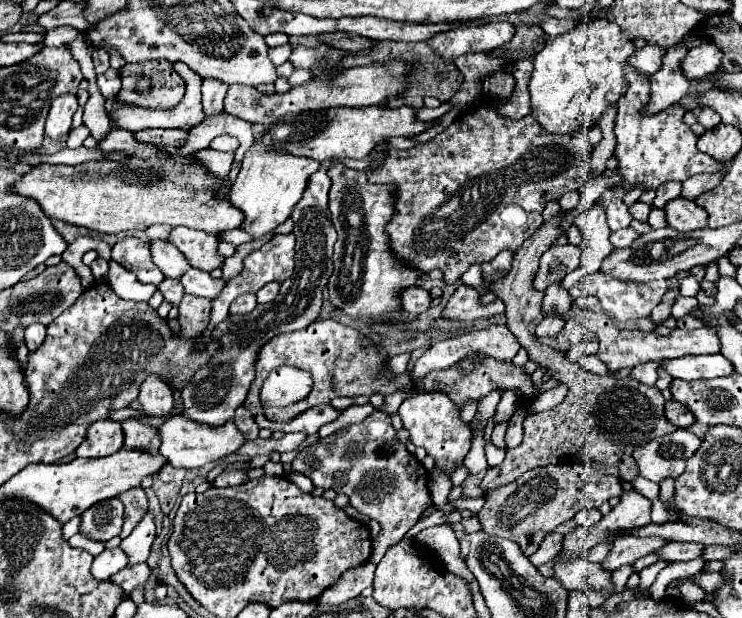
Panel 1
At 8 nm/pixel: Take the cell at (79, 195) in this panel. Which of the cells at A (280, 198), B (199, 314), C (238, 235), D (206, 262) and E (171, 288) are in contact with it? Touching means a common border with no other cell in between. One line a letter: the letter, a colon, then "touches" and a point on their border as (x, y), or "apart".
A: touches (238, 209)
B: apart
C: touches (228, 229)
D: touches (196, 229)
E: apart

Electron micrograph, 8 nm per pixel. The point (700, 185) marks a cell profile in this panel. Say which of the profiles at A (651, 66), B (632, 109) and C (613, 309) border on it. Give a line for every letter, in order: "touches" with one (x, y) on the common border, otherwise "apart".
A: apart
B: touches (704, 172)
C: apart

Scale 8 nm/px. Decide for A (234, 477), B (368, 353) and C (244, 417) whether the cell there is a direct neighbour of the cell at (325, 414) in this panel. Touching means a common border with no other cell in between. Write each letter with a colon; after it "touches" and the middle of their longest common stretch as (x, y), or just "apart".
A: apart
B: touches (294, 416)
C: touches (256, 422)

